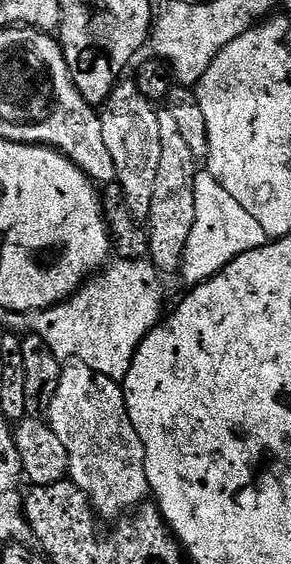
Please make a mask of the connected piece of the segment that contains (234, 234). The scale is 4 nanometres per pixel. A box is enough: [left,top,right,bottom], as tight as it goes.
[181,174,269,285]

